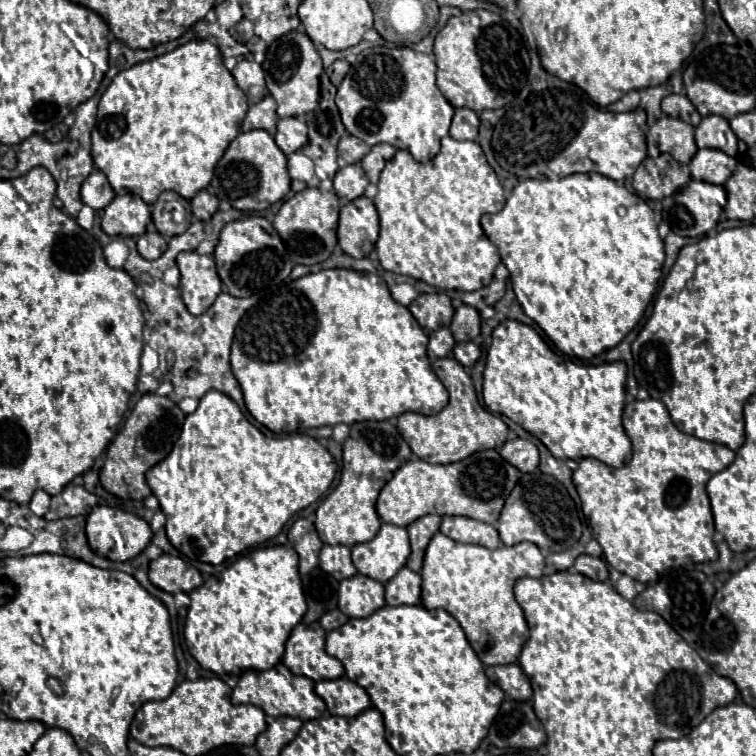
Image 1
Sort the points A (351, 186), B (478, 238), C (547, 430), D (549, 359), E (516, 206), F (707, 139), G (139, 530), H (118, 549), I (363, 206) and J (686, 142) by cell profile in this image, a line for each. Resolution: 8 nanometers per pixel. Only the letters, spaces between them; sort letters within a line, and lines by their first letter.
A
B
C D
E
F
G H
I
J

